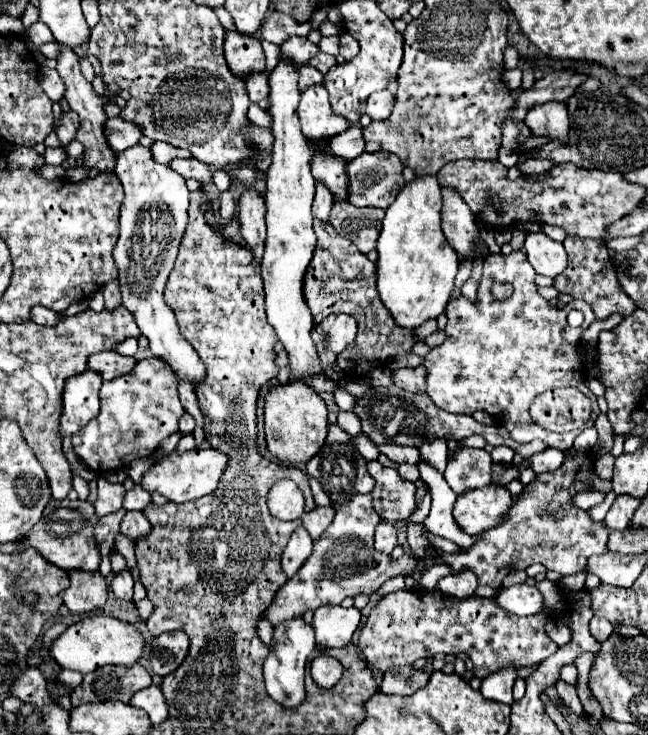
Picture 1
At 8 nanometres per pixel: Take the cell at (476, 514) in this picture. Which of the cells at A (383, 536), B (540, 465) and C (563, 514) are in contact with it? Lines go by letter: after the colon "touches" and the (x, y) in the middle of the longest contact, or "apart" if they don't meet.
A: apart
B: apart
C: touches (503, 520)

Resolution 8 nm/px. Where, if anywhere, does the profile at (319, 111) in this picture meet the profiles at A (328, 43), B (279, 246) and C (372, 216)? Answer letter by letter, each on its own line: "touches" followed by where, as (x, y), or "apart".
A: apart
B: touches (299, 120)
C: apart

